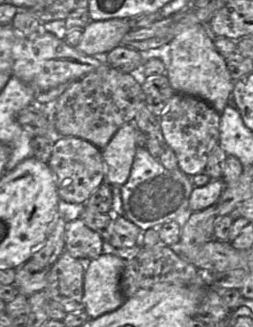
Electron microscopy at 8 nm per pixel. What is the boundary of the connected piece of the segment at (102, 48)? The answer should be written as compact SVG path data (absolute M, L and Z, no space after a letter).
M127 19L91 20L83 29L75 48L89 56L107 54L120 45L122 38L130 30Z

